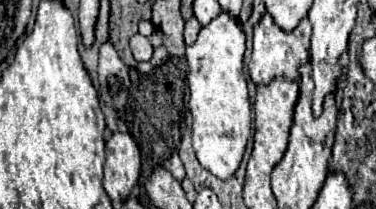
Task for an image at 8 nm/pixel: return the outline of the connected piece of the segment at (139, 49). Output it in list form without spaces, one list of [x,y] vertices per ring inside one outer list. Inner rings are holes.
[[[134,34],[132,36],[130,48],[132,48],[132,54],[134,54],[136,60],[150,60],[152,58],[152,44],[142,34]]]

